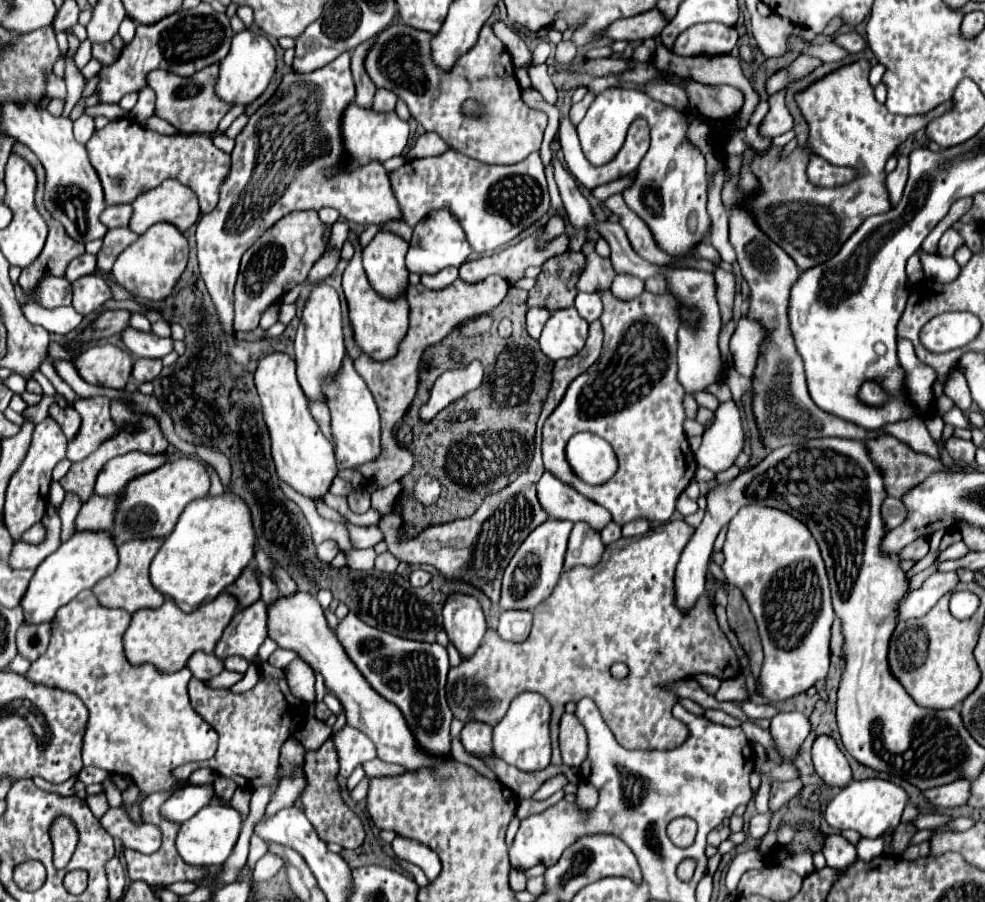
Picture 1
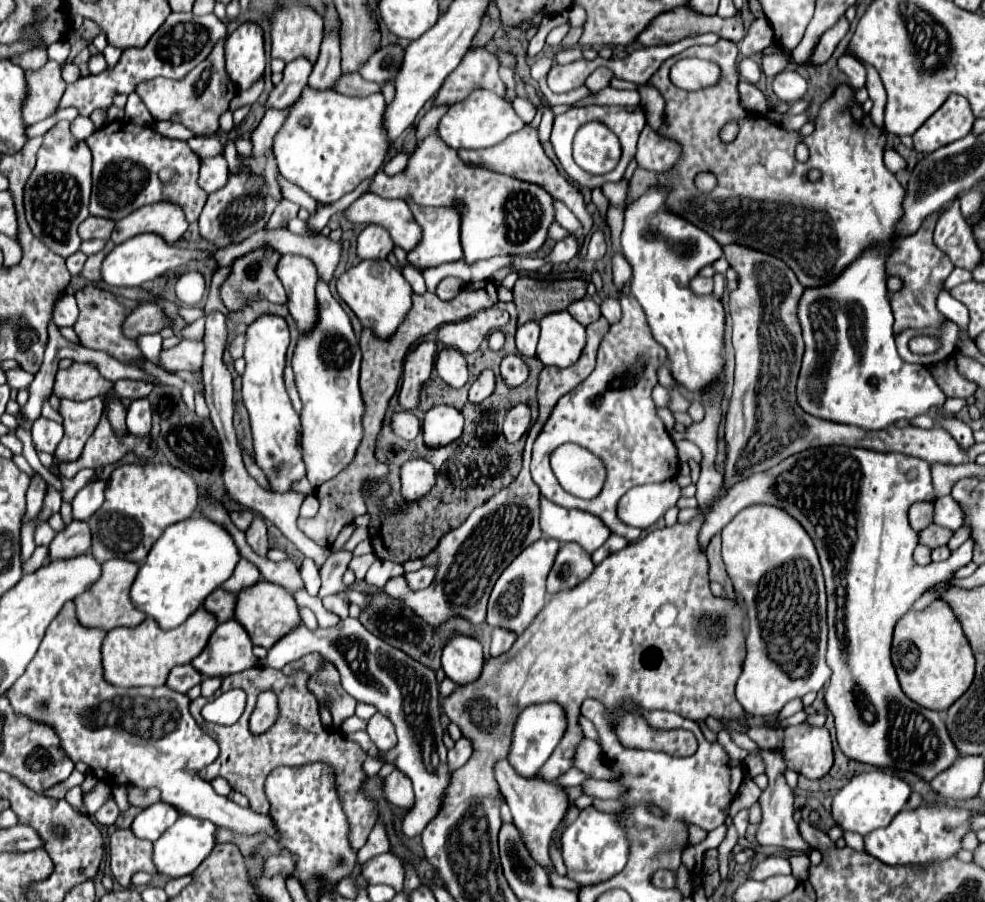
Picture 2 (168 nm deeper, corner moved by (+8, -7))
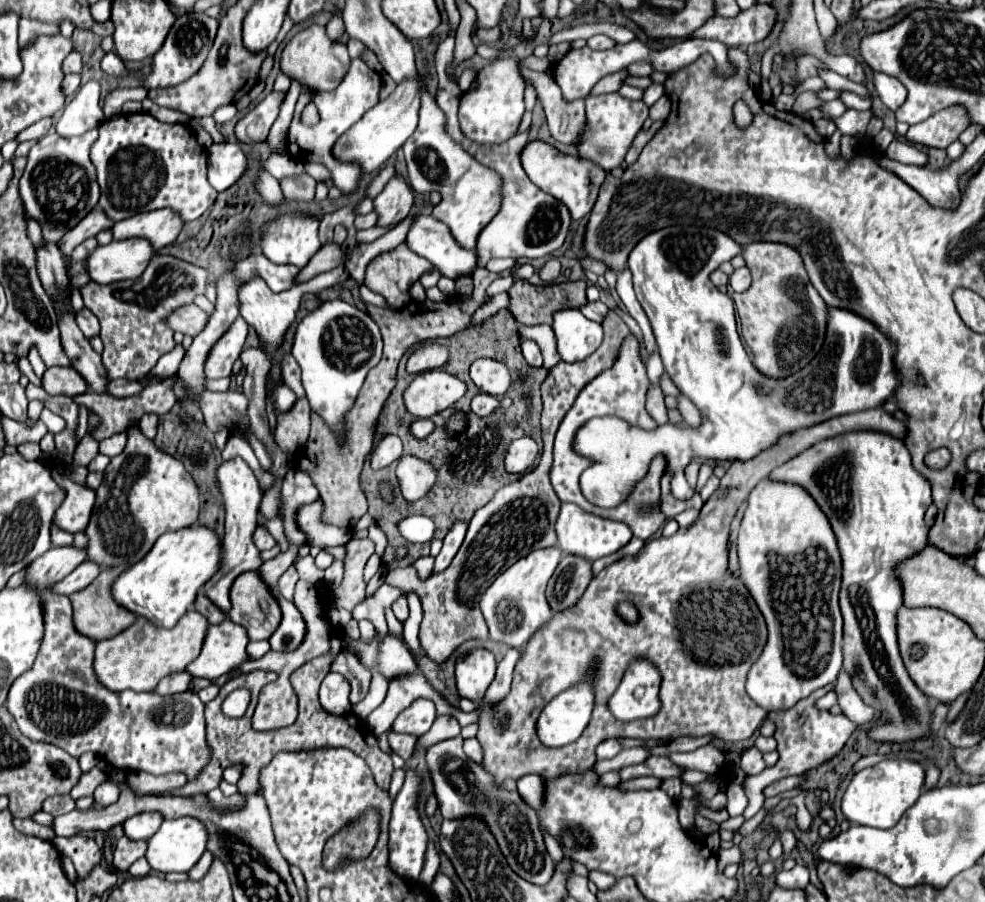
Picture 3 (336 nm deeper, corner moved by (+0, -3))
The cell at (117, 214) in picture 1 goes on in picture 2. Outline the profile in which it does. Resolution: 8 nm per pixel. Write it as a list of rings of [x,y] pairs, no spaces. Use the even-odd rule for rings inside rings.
[[[88,216],[82,226],[78,228],[78,234],[82,240],[92,240],[92,238],[100,238],[100,240],[110,240],[110,234],[114,230],[114,220],[110,218],[98,218],[98,216]]]

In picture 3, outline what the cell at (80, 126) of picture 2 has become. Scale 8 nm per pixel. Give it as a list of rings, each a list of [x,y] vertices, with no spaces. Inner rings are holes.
[[[86,82],[64,112],[54,122],[54,130],[60,136],[80,136],[92,128],[98,128],[106,120],[100,106],[100,82]]]

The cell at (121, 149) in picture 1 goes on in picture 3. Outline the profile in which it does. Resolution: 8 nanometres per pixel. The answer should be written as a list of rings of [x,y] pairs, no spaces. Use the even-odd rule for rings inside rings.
[[[122,114],[118,118],[104,120],[100,124],[100,136],[90,148],[90,160],[98,172],[98,184],[102,190],[98,206],[108,214],[110,220],[118,222],[140,212],[152,212],[160,208],[172,208],[184,222],[200,218],[216,200],[216,190],[208,184],[206,168],[208,154],[198,144],[196,134],[186,124],[164,124],[150,114]]]

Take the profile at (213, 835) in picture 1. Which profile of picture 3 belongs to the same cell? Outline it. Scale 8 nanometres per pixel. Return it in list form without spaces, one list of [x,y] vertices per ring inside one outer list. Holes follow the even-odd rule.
[[[194,818],[164,820],[148,840],[146,860],[156,872],[188,872],[206,850],[206,830]]]

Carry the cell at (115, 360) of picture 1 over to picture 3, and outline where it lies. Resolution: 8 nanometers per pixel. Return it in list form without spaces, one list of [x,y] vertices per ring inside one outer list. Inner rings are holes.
[[[48,368],[40,380],[42,380],[40,386],[52,396],[56,396],[56,394],[78,396],[88,390],[86,380],[82,376],[78,376],[78,372],[74,368]]]

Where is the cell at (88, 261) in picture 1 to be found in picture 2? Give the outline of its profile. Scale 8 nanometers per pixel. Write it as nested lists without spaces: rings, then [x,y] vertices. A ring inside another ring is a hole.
[[[82,252],[72,254],[72,256],[66,260],[68,272],[70,272],[72,276],[80,276],[80,272],[82,272],[82,268],[84,268],[84,262],[86,262],[86,256],[84,256]]]

